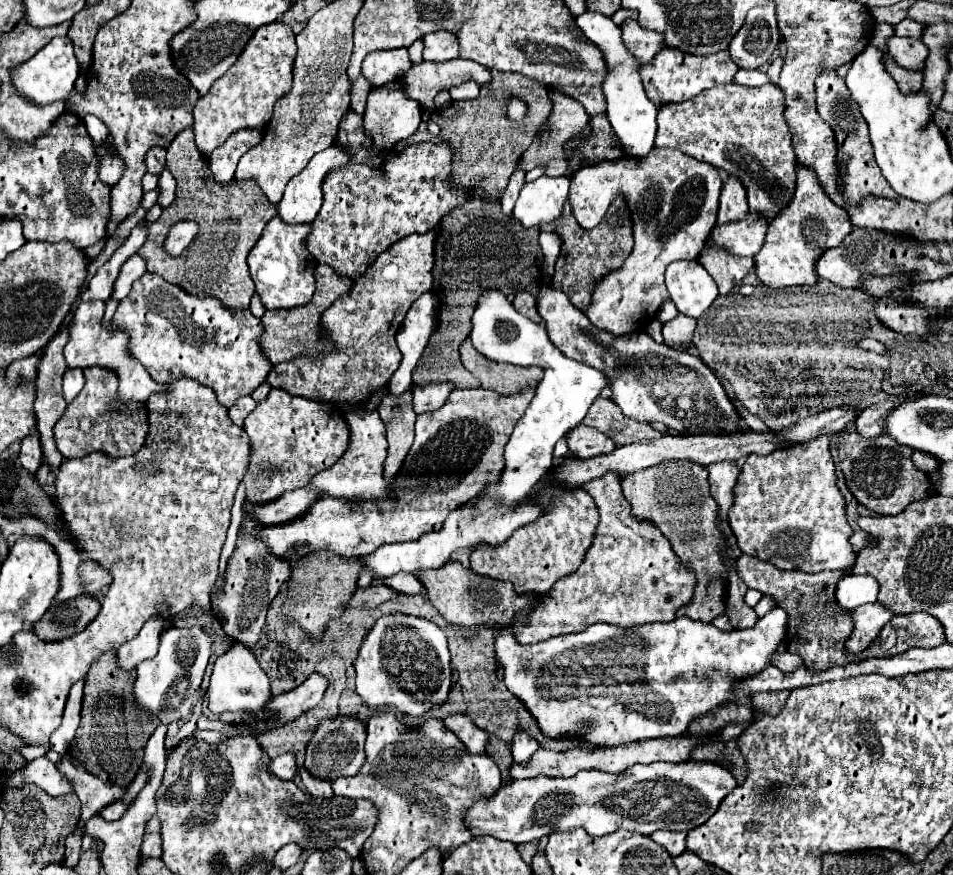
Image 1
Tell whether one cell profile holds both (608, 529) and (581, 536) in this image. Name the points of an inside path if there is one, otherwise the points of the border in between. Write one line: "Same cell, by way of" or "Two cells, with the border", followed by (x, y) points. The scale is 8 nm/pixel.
Two cells, with the border (554, 584), (561, 578), (575, 572), (581, 566), (596, 536), (600, 514), (593, 497), (586, 490), (582, 489)

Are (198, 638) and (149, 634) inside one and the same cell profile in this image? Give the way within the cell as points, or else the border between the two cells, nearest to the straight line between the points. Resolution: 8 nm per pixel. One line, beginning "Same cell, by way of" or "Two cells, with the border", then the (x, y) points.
Two cells, with the border (136, 670), (141, 665), (141, 662), (154, 658), (157, 655), (161, 634), (168, 624)

